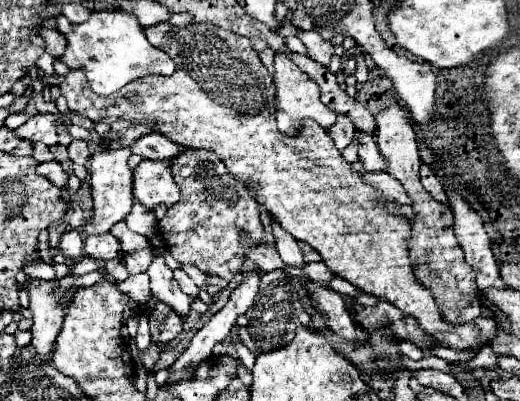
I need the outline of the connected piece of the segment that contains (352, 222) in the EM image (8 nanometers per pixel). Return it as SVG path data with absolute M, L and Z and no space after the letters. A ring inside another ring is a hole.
M154 24L146 28L146 36L154 46L166 50L176 62L172 76L148 76L136 82L126 84L122 90L110 96L98 96L88 88L84 72L72 70L60 78L62 94L68 100L68 108L78 114L94 114L94 122L106 120L108 116L124 118L130 122L142 122L150 118L158 122L158 132L174 134L174 142L188 148L208 148L214 150L226 164L228 172L242 182L254 184L258 188L256 200L280 222L280 226L290 232L296 240L308 242L324 260L324 264L348 280L356 288L376 298L384 298L406 316L412 316L420 328L436 342L450 346L454 350L480 350L496 338L496 322L490 314L482 314L466 324L450 324L442 320L442 314L434 302L434 296L428 288L420 284L414 276L414 266L410 264L408 240L412 224L402 214L392 214L386 206L388 202L380 196L378 190L362 182L362 174L352 170L352 166L342 158L340 150L334 146L326 130L316 126L316 122L304 122L300 138L288 138L276 128L275 85L273 77L260 62L258 54L252 50L248 38L230 34L228 30L216 30L216 26L172 26L172 24Z

